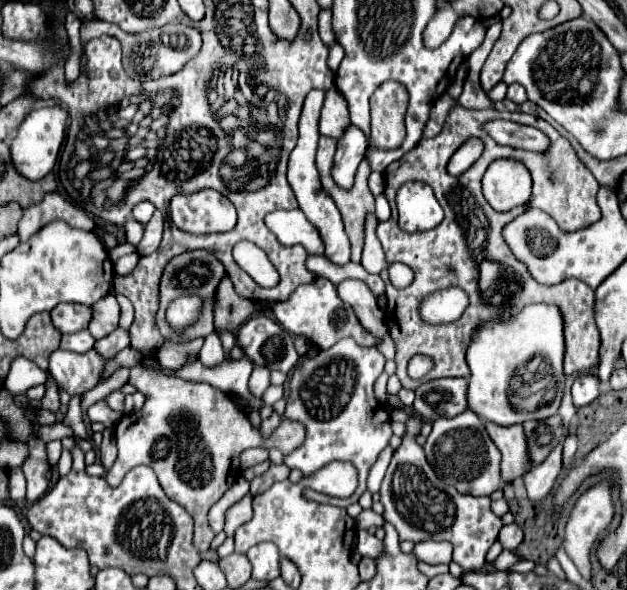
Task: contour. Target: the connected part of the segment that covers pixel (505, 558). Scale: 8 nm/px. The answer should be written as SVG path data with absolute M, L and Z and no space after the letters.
M503 551L503 553L493 561L493 565L495 565L495 569L507 571L507 569L511 569L517 561L521 561L521 557L519 557L517 553L513 553L513 551Z

